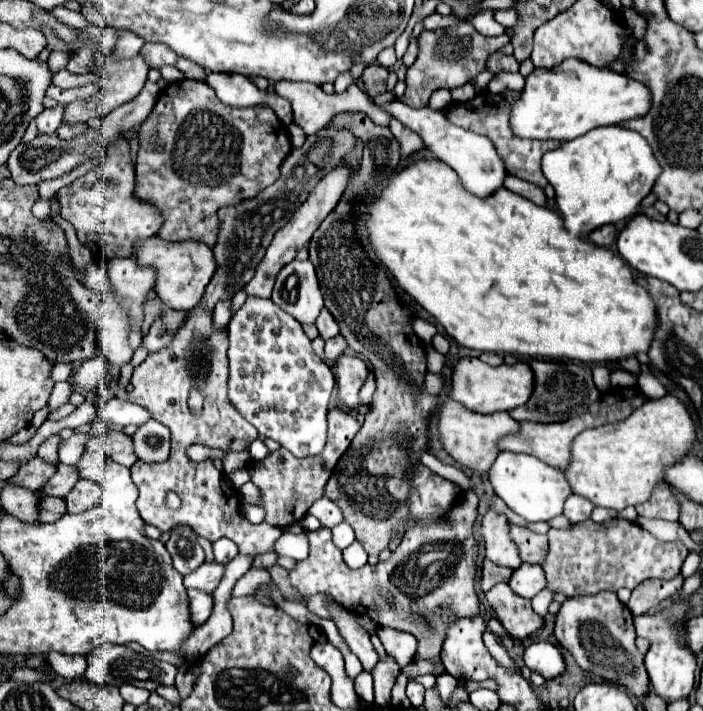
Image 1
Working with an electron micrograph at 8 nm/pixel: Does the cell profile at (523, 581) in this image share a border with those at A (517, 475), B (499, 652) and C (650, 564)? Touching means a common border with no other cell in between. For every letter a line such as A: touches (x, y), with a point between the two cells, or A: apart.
A: apart
B: apart
C: touches (545, 576)

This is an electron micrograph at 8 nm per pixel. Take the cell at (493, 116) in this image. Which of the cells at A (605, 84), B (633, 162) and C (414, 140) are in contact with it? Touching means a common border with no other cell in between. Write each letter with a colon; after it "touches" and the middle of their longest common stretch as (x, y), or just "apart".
A: touches (520, 135)
B: touches (541, 162)
C: apart

